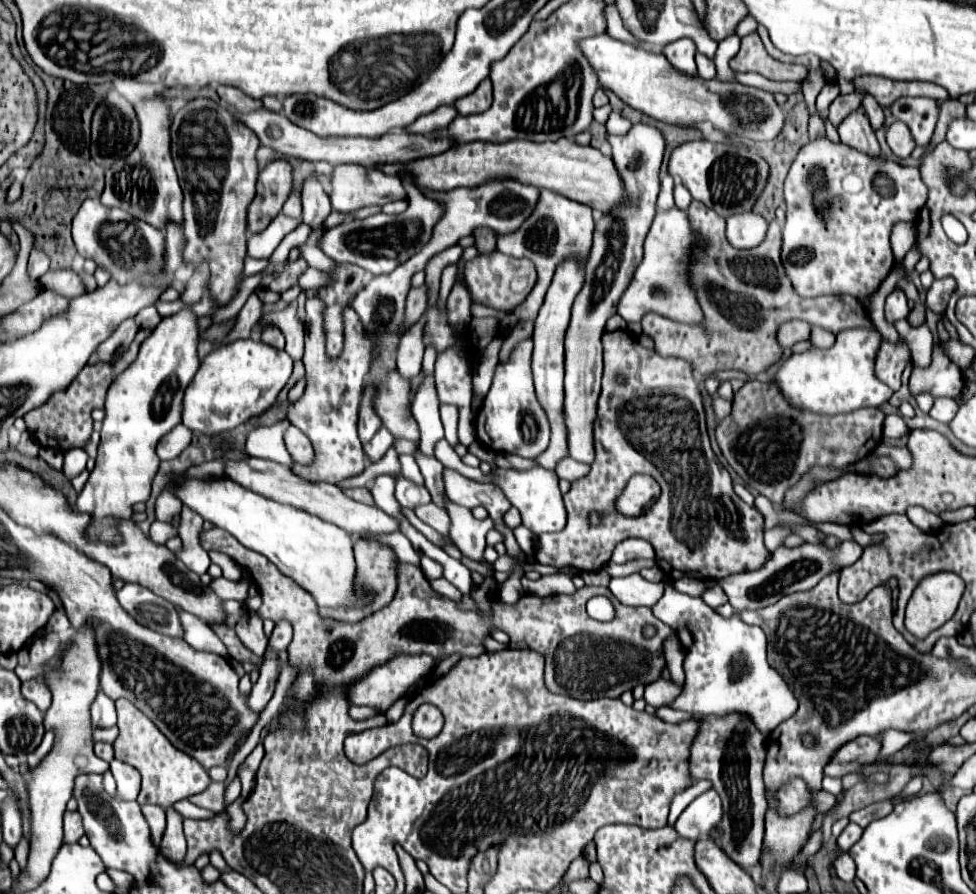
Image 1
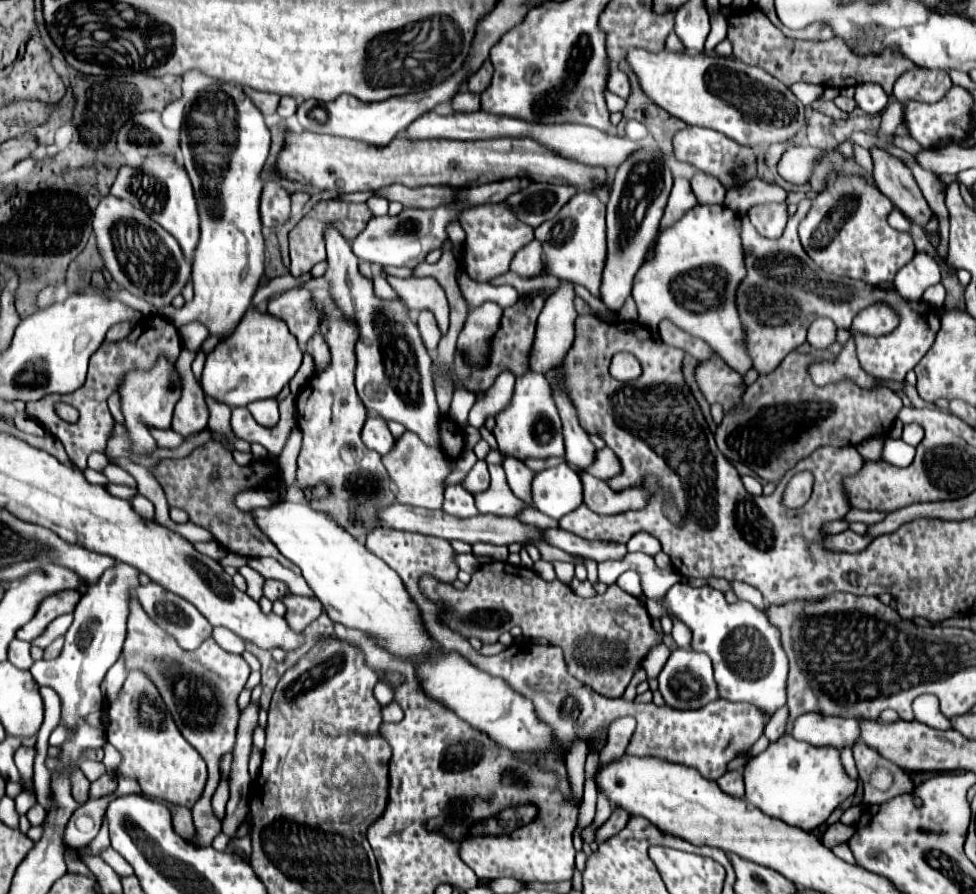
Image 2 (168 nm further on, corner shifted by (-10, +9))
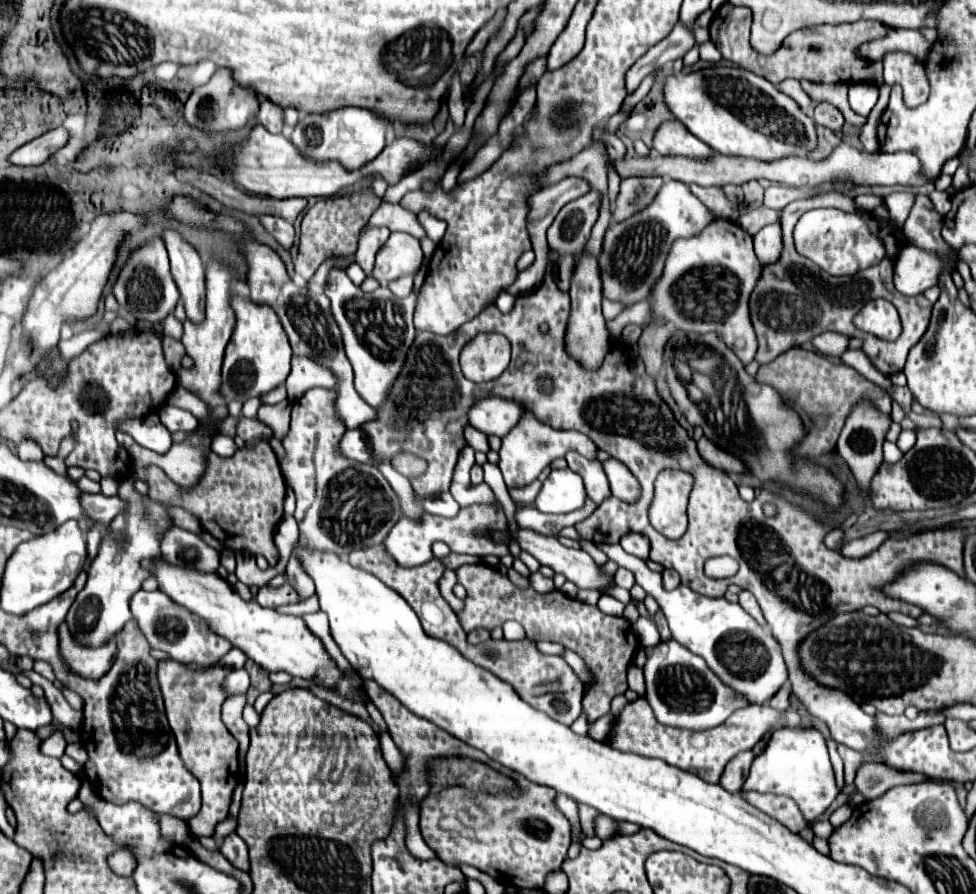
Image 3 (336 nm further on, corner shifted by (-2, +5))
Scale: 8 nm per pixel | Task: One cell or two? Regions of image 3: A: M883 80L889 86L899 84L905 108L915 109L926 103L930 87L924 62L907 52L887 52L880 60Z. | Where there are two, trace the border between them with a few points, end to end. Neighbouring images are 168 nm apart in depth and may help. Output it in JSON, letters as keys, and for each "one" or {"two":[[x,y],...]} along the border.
{"A":"one"}

